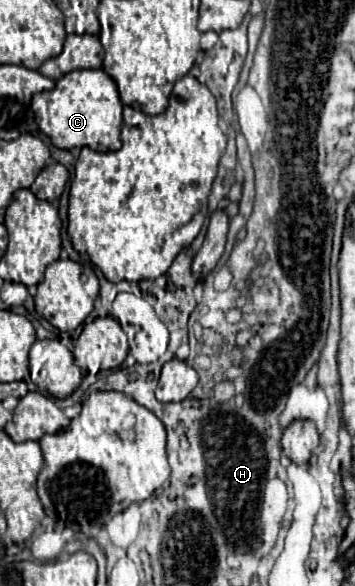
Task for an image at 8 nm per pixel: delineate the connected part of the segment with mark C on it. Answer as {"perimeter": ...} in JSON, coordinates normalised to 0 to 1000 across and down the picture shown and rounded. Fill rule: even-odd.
{"perimeter":[[[206,119],[155,140],[155,150],[138,157],[110,157],[93,164],[87,184],[99,191],[99,208],[110,212],[115,225],[144,235],[161,253],[200,256],[200,253],[256,253],[268,259],[318,259],[341,253],[341,188],[346,177],[335,171],[330,143],[307,133],[296,119]]]}

